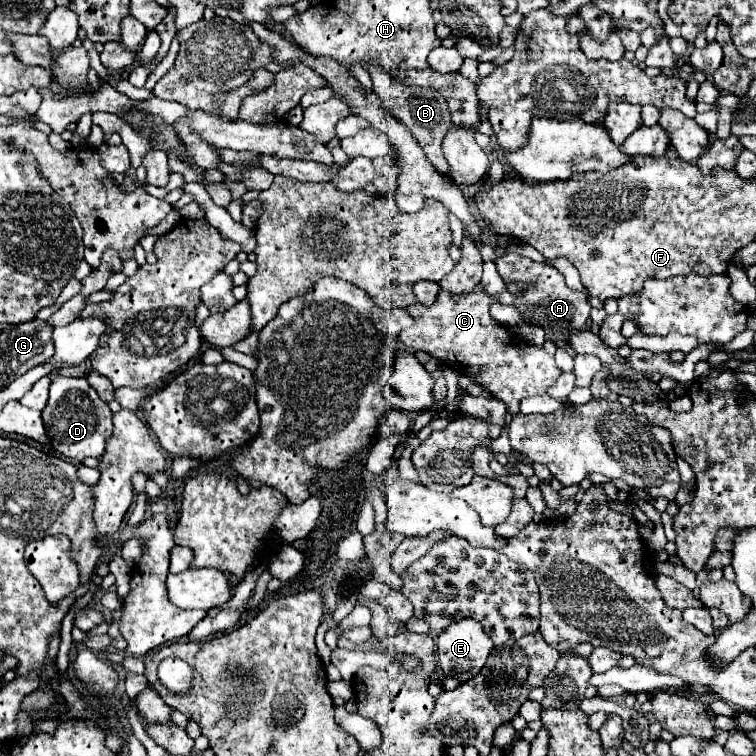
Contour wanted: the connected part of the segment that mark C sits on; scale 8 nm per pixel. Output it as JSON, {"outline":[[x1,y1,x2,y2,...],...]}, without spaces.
{"outline":[[478,284,476,290,466,296,454,296,452,292,440,290,432,306,414,304,406,308,414,318,414,326,402,330,398,340,412,350,428,352,440,364,478,382,490,390,492,398,502,400,510,414,518,414,520,400,544,394,562,370,556,366,554,356,544,348,524,344,510,332,498,332,500,324,490,316,490,304,494,302,494,296,486,296]]}

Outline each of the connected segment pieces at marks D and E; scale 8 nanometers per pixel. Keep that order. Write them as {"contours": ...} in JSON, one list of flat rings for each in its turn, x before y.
{"contours":[[[54,378,50,384,50,398,42,410,48,444,66,458,84,460,88,456,102,456,106,440,112,436,112,412,86,378]],[[462,618,438,636,440,668,446,676,466,682,482,670,492,648,482,624,474,618]]]}

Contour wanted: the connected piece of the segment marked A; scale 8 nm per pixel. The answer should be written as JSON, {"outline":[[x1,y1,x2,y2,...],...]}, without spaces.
{"outline":[[504,254,502,258,496,260,496,268,506,282,528,282,526,292,516,298,516,308,524,312,528,318,544,326,548,334,568,334,572,330,582,330,586,326,586,320,590,318,590,302,588,302,588,292,574,292,572,288,566,286,564,276,542,262,534,262,530,258,522,258,518,254]]}

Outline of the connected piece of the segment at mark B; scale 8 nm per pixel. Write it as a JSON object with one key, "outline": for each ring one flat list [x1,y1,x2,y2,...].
{"outline":[[362,64,362,68,366,68,366,72,370,74,372,84,374,84,372,88,380,96,380,100,386,104,386,110,390,110,406,128,410,128,412,136,418,140,418,144,422,146,424,154,434,164,434,168,440,174,448,174,448,164,446,164,446,158,442,156,442,148,440,148,442,140,450,128,450,110,448,110,444,96,434,88,422,88,422,86,410,88,406,84,400,84,392,76,386,76,386,72,382,72,382,68,378,68,374,64]]}

